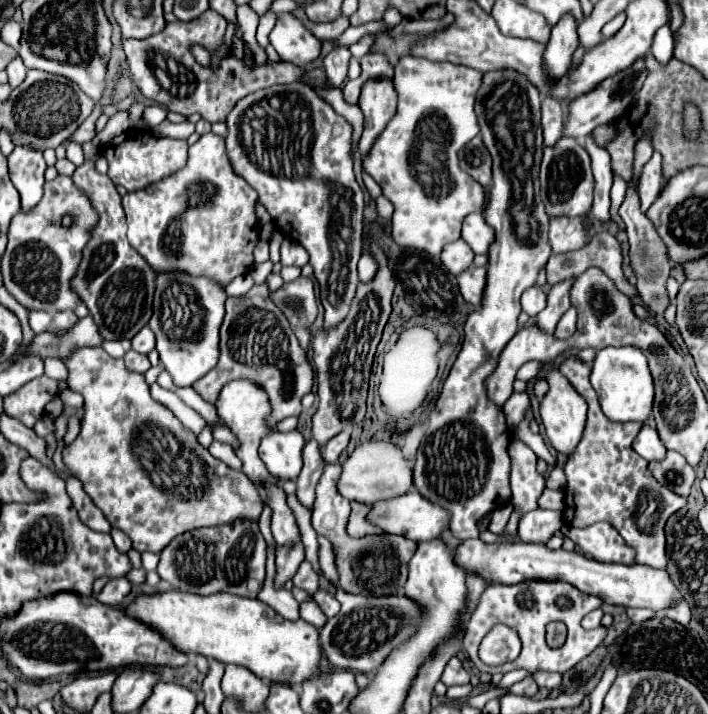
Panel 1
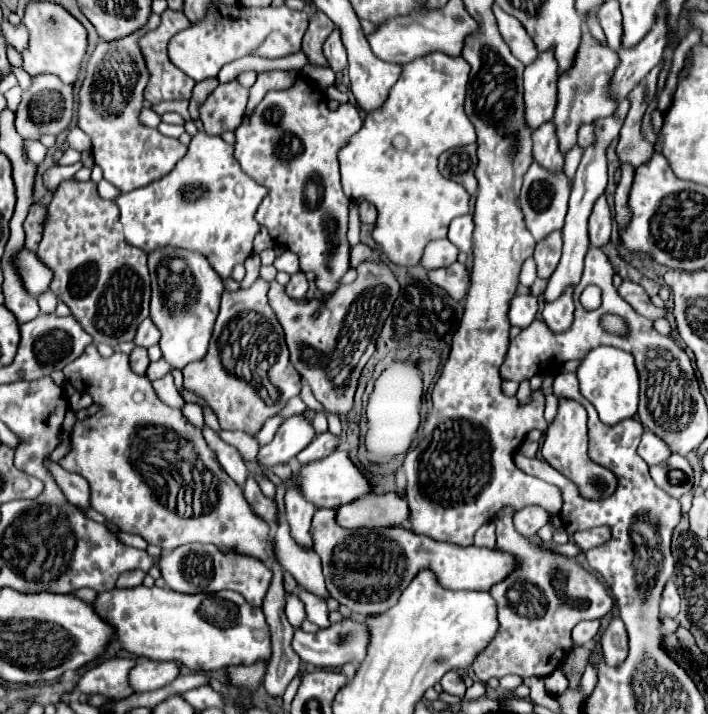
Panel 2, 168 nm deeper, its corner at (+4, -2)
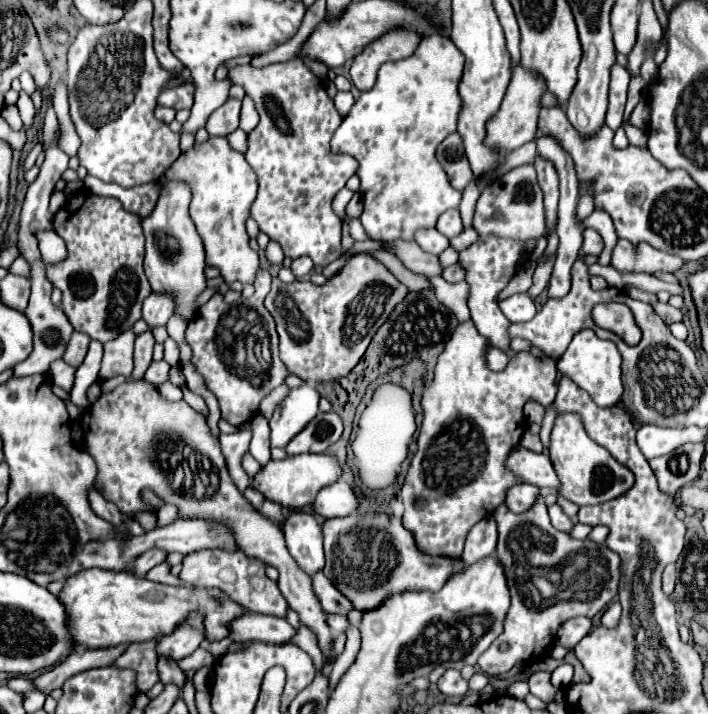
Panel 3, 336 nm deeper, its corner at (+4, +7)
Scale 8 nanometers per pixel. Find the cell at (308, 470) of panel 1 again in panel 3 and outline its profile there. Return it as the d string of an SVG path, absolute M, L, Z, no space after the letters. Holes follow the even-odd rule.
M288 508L288 518L282 530L290 554L306 574L312 576L316 570L324 568L322 528L312 514L302 512L300 508Z

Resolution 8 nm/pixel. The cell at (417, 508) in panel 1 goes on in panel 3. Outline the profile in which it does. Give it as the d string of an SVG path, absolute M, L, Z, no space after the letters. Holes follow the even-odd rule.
M338 480L332 486L326 486L318 492L314 510L324 518L344 518L360 508L360 498L350 484Z

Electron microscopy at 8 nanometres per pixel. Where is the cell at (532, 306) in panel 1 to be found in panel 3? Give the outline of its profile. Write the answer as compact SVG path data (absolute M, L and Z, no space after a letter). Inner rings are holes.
M522 292L522 294L514 294L506 300L502 300L500 310L504 312L504 316L510 322L528 322L536 314L536 304L534 304L532 296Z

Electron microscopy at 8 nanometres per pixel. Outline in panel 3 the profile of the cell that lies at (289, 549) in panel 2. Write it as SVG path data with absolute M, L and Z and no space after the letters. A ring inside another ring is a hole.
M316 572L316 576L312 578L312 588L324 608L324 612L336 612L336 614L346 614L352 604L332 586L332 582L320 572Z

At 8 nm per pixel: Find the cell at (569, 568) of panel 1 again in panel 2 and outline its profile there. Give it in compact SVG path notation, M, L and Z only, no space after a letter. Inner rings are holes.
M318 509L312 519L312 537L316 541L314 551L322 559L322 569L330 595L356 615L380 615L396 605L400 593L422 571L428 569L436 575L438 585L444 589L460 591L484 591L496 581L502 581L514 565L514 557L508 557L496 549L484 547L458 547L434 541L426 535L416 535L404 525L382 529L342 529L336 525L334 509Z

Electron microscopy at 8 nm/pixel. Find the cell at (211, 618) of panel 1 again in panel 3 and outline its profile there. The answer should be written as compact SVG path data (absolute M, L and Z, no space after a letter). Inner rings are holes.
M90 568L68 578L60 592L60 602L66 606L70 616L72 640L88 648L108 648L148 640L158 642L188 620L192 612L198 612L204 618L204 640L218 642L230 636L232 620L248 612L240 608L240 604L232 602L230 596L224 596L214 588L156 584L146 578L136 578L126 570L112 572L100 568Z

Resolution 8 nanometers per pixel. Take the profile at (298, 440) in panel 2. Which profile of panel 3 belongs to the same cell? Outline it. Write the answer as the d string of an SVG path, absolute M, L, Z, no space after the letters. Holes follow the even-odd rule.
M302 384L300 388L292 388L290 396L276 408L270 418L270 444L284 448L292 436L302 432L318 414L320 394L314 386Z

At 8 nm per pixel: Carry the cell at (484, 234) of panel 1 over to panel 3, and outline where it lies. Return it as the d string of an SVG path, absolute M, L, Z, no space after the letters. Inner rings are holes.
M454 208L454 210L446 210L440 218L438 218L438 224L436 228L446 236L446 238L454 238L458 236L464 226L462 226L462 220L460 220L460 212Z

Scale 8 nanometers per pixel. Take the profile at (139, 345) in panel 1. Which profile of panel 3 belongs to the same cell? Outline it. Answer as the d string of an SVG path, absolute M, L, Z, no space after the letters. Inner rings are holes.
M150 294L142 306L142 320L148 324L150 330L156 326L166 326L168 318L172 316L172 310L174 310L174 302L170 296Z

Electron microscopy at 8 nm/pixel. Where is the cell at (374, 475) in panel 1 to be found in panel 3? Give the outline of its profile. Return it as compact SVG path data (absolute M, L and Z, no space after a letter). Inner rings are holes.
M324 452L324 454L298 454L298 456L286 456L284 460L270 460L252 480L252 486L260 490L266 498L282 504L284 508L302 508L312 506L312 500L316 500L316 492L320 488L334 484L336 480L342 480L344 470L336 456Z

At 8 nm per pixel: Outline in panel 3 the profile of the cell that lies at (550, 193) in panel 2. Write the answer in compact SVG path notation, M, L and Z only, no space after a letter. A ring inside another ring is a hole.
M532 164L512 168L502 174L500 180L496 180L492 186L484 188L476 204L474 228L480 238L468 250L462 250L458 260L466 268L466 282L470 284L468 308L478 332L486 336L496 348L514 356L516 352L512 352L508 336L508 328L512 322L500 312L498 294L506 288L516 270L528 262L526 250L516 250L516 242L546 236L548 232L544 224L544 194L540 192L540 184Z

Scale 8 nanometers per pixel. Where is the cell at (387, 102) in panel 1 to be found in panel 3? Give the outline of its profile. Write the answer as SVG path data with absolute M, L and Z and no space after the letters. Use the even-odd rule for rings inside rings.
M388 32L388 36L382 36L380 40L372 42L364 48L362 54L358 54L352 62L350 76L354 86L364 92L370 90L376 84L378 68L388 60L402 60L414 54L414 50L420 44L420 36L414 32Z

